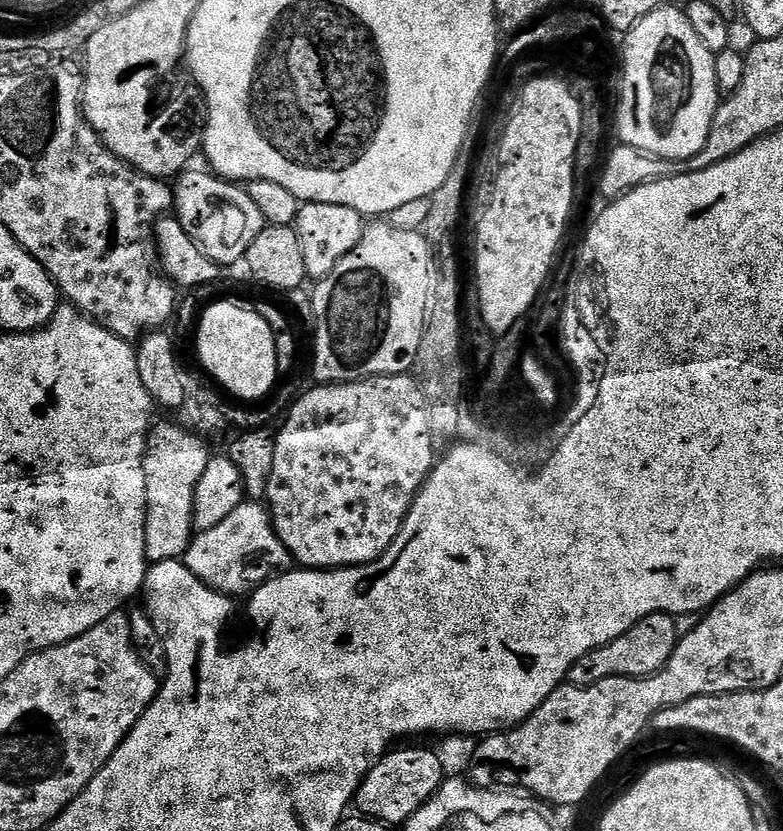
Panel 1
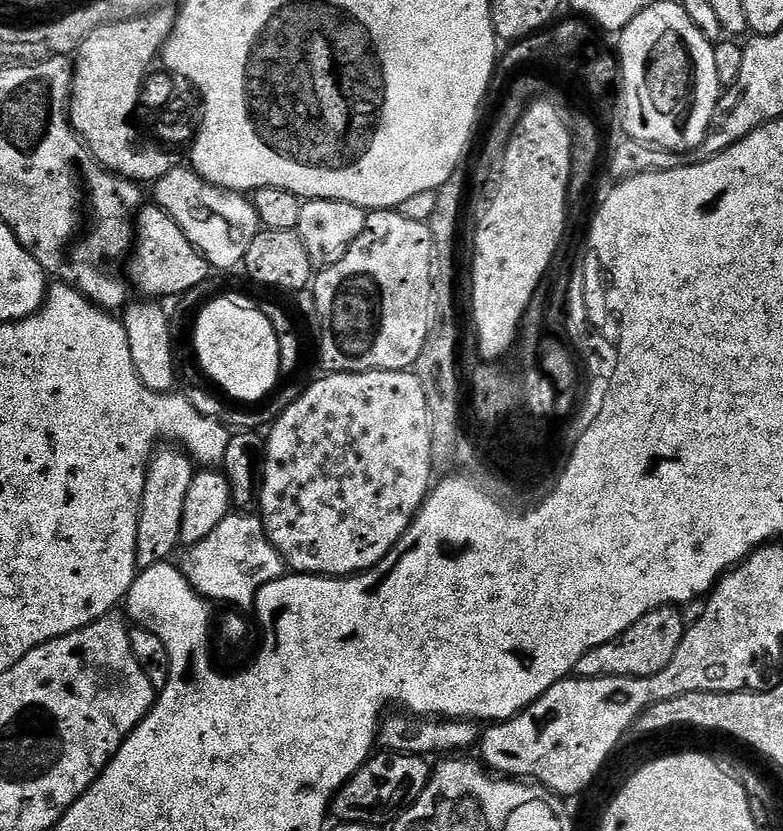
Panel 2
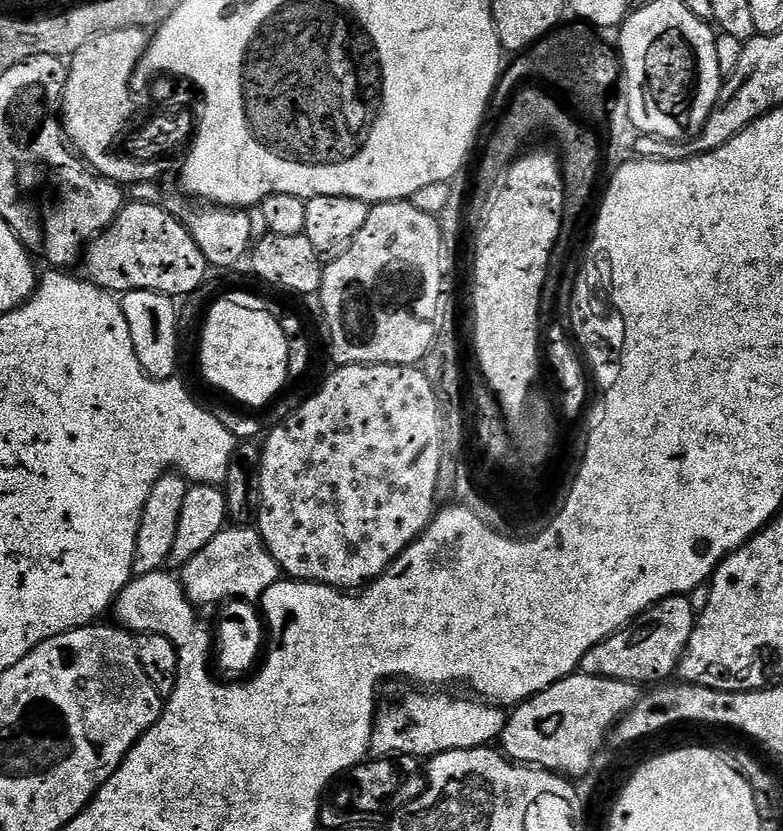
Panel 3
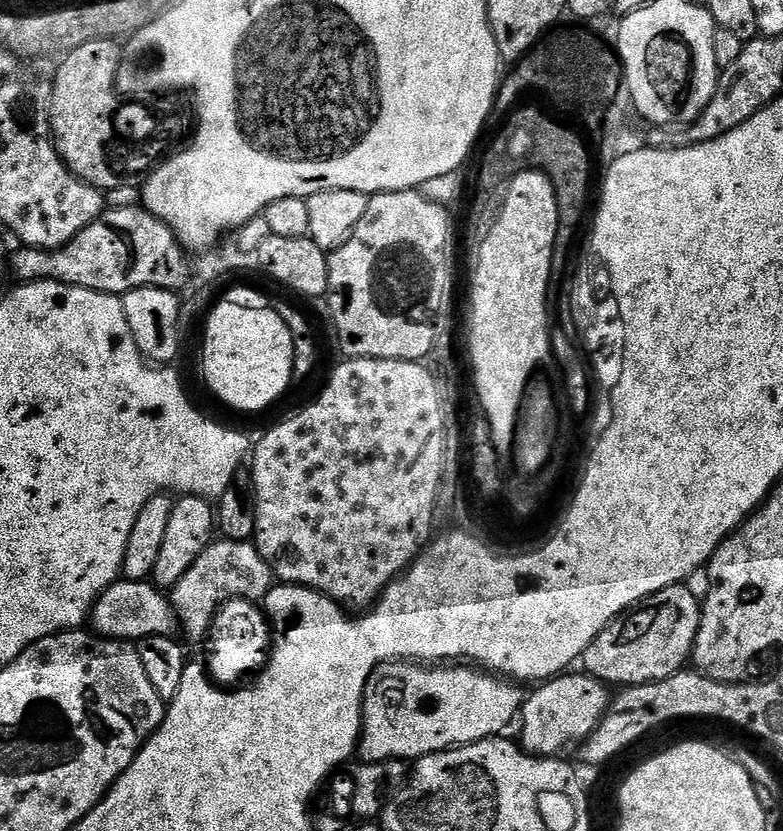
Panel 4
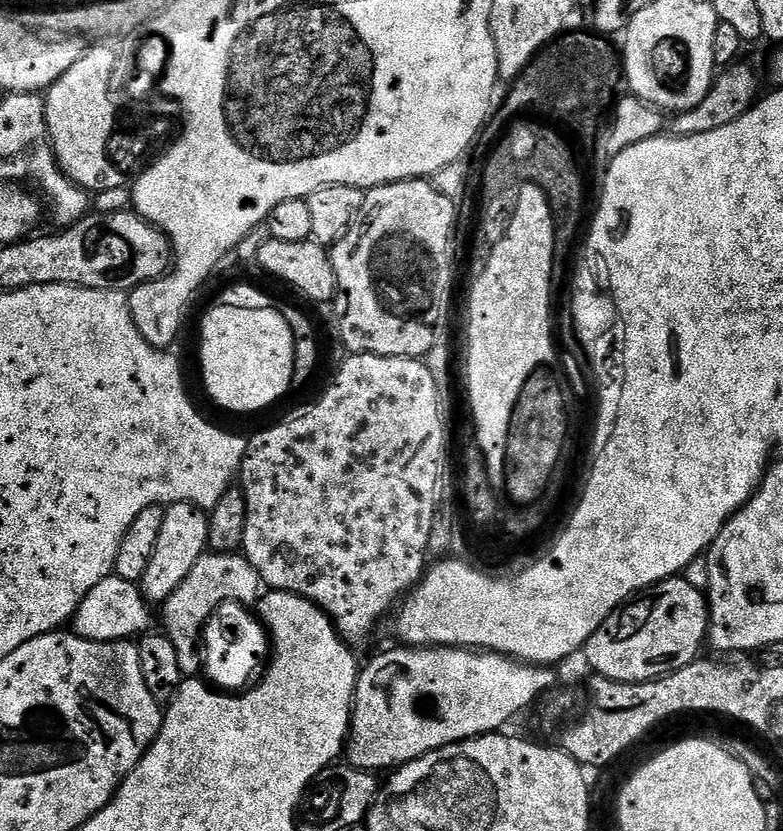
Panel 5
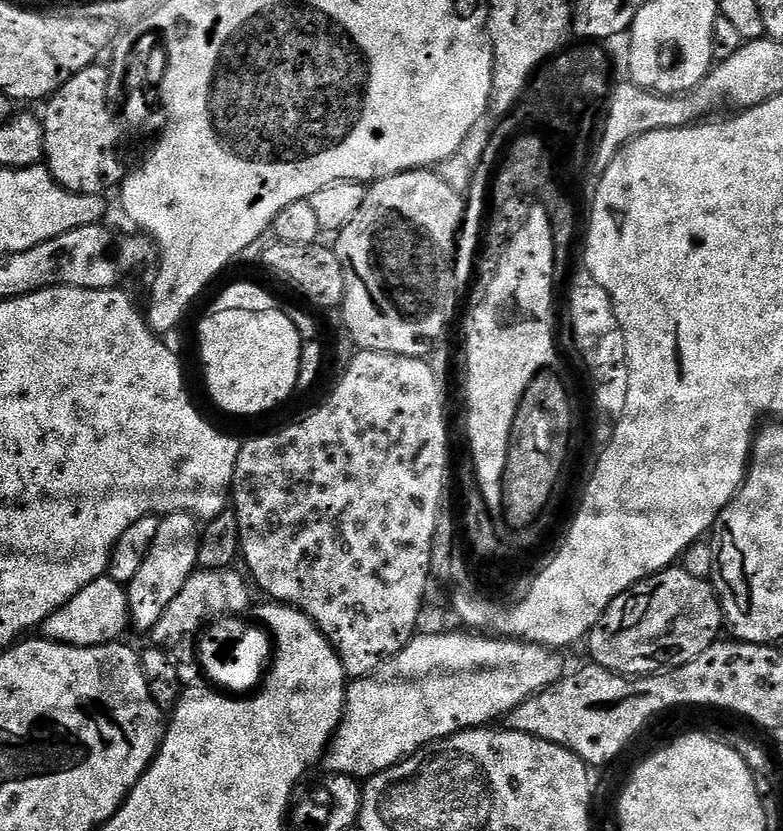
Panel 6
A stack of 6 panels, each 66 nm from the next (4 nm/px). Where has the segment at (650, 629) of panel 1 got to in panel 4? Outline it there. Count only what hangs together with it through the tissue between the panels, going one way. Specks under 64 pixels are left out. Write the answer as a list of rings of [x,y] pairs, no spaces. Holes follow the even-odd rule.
[[[685,583],[666,586],[666,590],[658,590],[658,594],[648,597],[643,604],[631,609],[625,615],[616,617],[611,624],[603,628],[598,638],[594,638],[594,642],[590,642],[582,657],[583,671],[593,676],[595,680],[603,680],[608,686],[653,684],[670,678],[689,663],[692,647],[698,638],[701,607],[701,602],[690,594]]]

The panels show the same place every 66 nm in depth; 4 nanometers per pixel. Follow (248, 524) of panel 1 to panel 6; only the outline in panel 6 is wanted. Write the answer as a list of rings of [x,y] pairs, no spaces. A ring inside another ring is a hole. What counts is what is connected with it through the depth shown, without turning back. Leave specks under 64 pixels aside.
[[[235,567],[230,568],[200,568],[193,572],[192,576],[182,586],[178,598],[166,606],[166,614],[158,618],[156,627],[152,629],[151,639],[160,646],[167,646],[169,649],[188,648],[197,643],[205,626],[212,624],[225,614],[244,614],[252,604],[253,585],[249,577],[243,571],[236,572]]]

